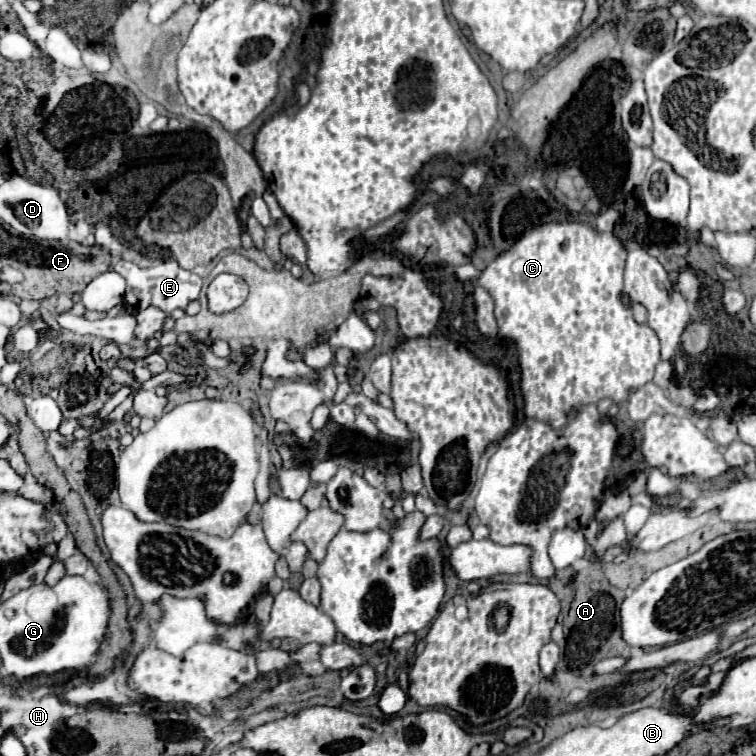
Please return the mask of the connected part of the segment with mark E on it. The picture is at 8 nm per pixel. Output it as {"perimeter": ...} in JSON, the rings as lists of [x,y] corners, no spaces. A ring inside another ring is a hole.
{"perimeter":[[[167,259],[163,263],[159,263],[157,267],[151,269],[139,269],[137,265],[129,263],[129,261],[117,261],[113,267],[119,275],[125,277],[127,281],[127,293],[125,293],[125,307],[131,307],[131,313],[137,313],[141,309],[147,307],[159,307],[165,313],[173,313],[175,309],[185,309],[187,303],[195,301],[201,293],[203,287],[203,279],[193,273],[193,271],[185,271],[177,265],[175,259]]]}

